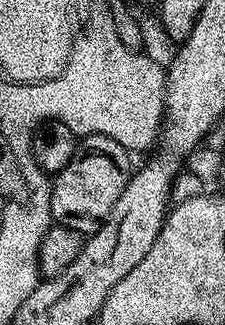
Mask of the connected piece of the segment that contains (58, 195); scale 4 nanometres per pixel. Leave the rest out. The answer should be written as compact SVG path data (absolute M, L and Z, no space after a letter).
M104 134L86 135L78 143L73 160L54 175L51 182L51 220L56 226L73 228L78 234L90 236L113 212L113 204L121 200L125 184L133 173L132 155L117 140Z

